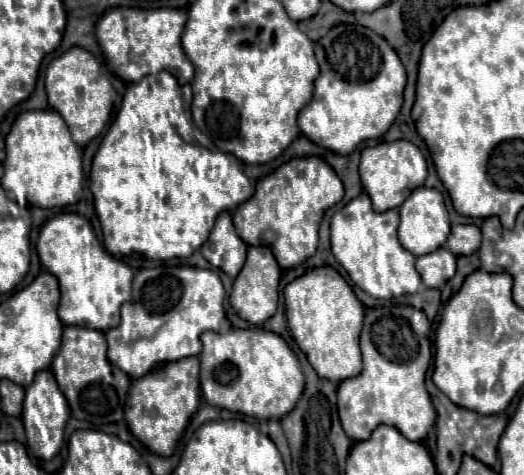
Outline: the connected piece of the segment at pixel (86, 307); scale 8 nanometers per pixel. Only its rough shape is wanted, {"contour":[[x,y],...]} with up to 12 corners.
{"contour":[[86,217],[46,221],[36,251],[64,325],[108,331],[134,273]]}

